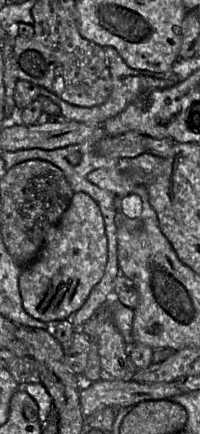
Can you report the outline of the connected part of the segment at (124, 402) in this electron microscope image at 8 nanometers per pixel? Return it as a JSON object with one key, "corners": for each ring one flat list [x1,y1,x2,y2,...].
{"corners":[[103,378,79,391,81,411,84,417,96,410,113,407,125,408,148,400,163,400,182,394,178,381,144,383]]}

